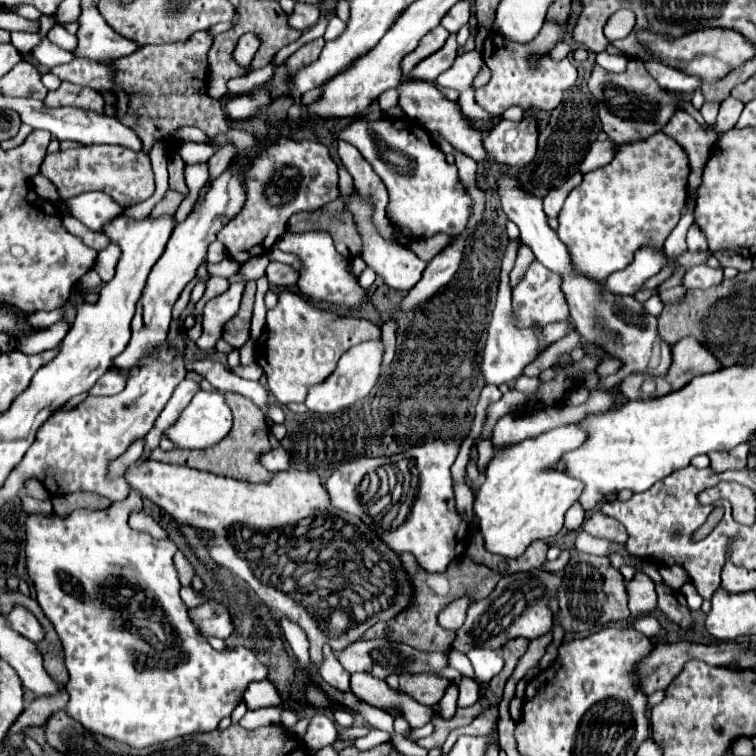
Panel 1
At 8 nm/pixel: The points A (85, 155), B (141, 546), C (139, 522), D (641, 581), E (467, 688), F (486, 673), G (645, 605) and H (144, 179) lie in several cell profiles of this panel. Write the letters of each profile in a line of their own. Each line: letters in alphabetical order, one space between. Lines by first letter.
A H
B
C
D G
E
F

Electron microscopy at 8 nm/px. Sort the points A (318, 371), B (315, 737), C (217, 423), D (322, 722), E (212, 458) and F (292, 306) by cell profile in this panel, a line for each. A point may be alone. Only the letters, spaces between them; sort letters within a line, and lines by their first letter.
A F
B D
C
E

